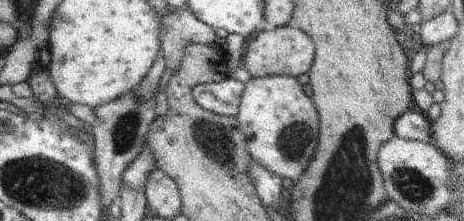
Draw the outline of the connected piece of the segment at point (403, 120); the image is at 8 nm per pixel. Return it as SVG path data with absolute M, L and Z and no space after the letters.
M414 107L405 110L405 113L397 117L393 122L393 131L395 136L406 140L433 143L431 121Z

